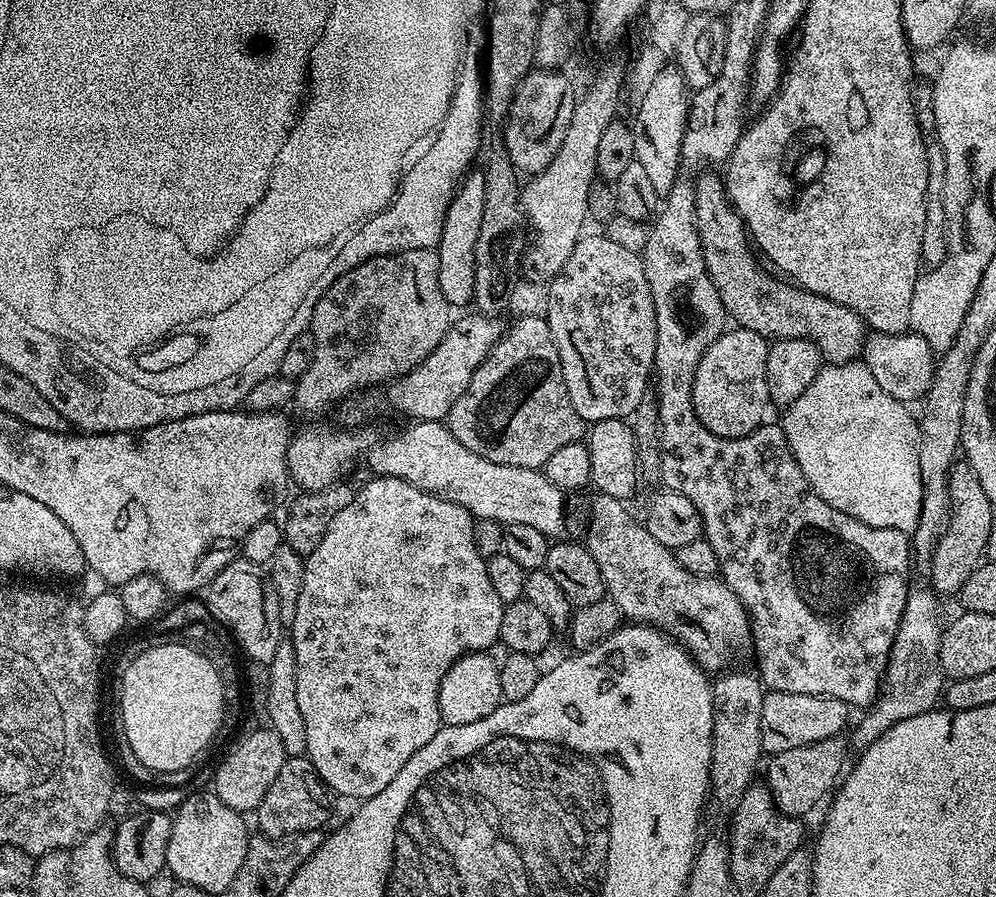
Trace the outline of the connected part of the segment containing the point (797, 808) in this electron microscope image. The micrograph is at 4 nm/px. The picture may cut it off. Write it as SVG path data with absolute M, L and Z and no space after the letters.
M839 735L822 738L822 742L810 742L806 746L794 746L794 750L775 753L769 759L772 761L768 764L766 787L771 792L777 808L787 816L804 818L824 795L827 797L837 787L845 771L844 759L848 756L848 748L850 749L849 741Z

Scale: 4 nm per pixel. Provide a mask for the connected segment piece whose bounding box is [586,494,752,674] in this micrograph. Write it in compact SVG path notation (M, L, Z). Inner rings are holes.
M599 494L593 497L588 504L586 547L594 562L598 562L598 570L602 570L605 593L620 608L621 617L628 622L659 628L661 632L672 637L680 647L686 649L693 660L709 674L727 669L731 665L728 663L752 642L752 625L748 612L734 594L734 590L730 590L730 586L716 576L699 576L690 574L690 570L684 570L682 562L676 560L673 549L657 542L654 534L650 534L648 527L641 521L639 524L638 521L632 520L631 514L624 509L625 501Z

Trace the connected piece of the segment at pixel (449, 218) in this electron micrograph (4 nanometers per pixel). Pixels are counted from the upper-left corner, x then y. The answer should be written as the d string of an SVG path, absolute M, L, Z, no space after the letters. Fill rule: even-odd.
M472 170L461 179L457 189L452 193L452 201L448 203L446 218L442 226L442 238L435 249L438 258L438 286L442 286L442 298L453 309L460 308L463 304L471 305L475 294L475 247L478 244L478 234L482 227L483 206L486 203L486 182L483 171Z

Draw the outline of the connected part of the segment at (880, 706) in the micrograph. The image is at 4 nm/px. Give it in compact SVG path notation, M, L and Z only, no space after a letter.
M913 587L911 591L909 591L906 610L902 614L902 622L898 626L898 634L894 638L892 649L888 655L888 665L884 667L884 679L882 681L880 694L876 697L871 707L861 715L865 716L857 722L856 729L854 729L855 724L851 729L851 732L853 732L852 736L850 735L850 740L855 747L857 744L857 749L863 750L869 748L875 740L882 738L882 734L886 734L886 730L890 730L890 726L894 726L906 718L914 718L923 712L931 712L937 707L938 701L941 699L946 687L946 677L940 665L940 633L942 631L942 620L940 624L939 602L941 603L937 593L933 592L931 587Z

